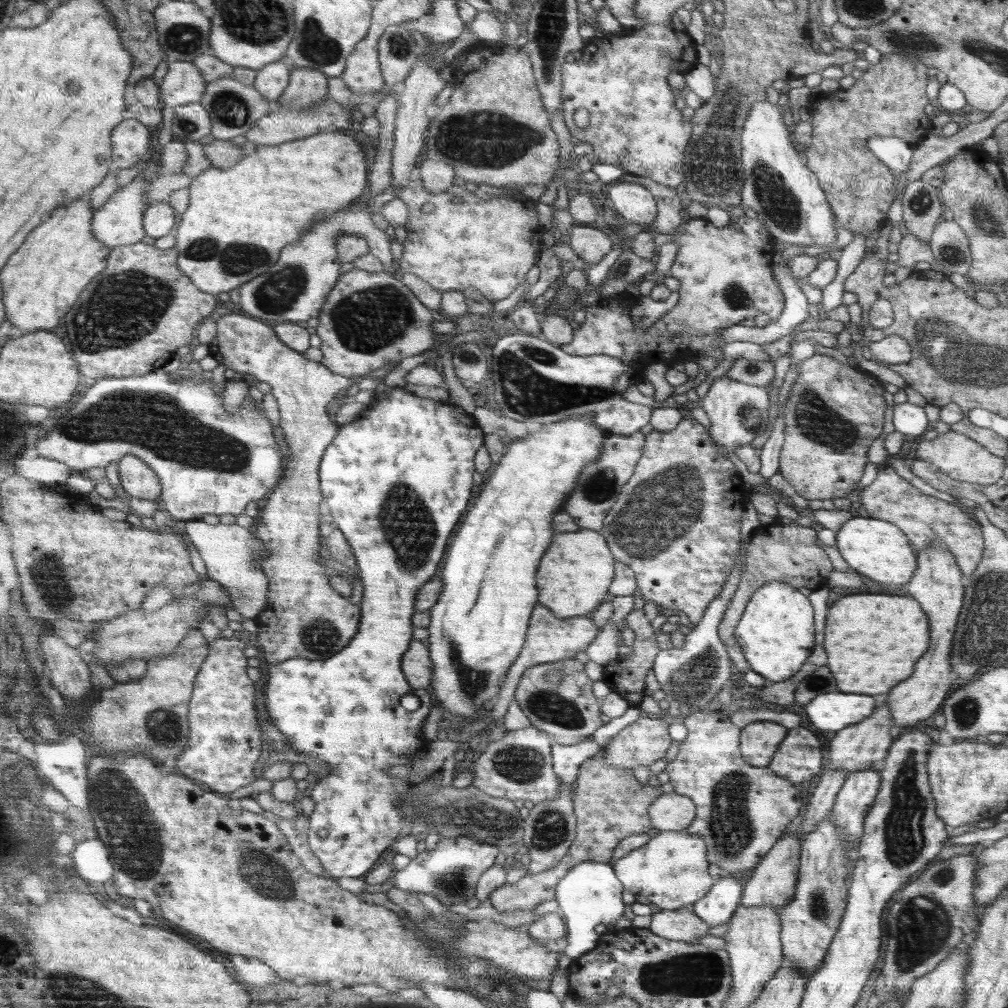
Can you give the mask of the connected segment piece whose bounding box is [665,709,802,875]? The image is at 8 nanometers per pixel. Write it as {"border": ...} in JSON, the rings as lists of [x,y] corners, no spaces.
{"border":[[[712,709],[690,713],[679,720],[686,726],[688,734],[679,742],[679,752],[676,758],[666,765],[665,771],[674,787],[673,792],[686,795],[697,805],[696,818],[685,832],[705,840],[709,846],[710,864],[716,864],[726,874],[740,872],[749,875],[781,840],[790,820],[798,816],[802,806],[802,794],[790,782],[786,782],[780,775],[775,775],[767,767],[750,766],[744,762],[739,749],[741,728],[730,721],[729,713]]]}

